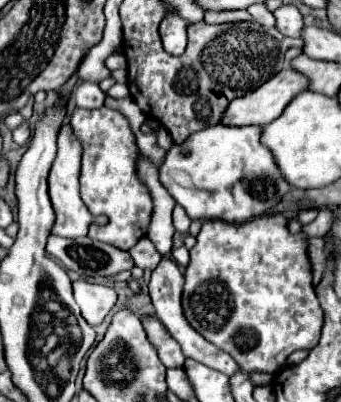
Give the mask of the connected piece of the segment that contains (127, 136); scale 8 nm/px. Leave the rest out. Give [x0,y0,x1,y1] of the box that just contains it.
[71,107,153,251]

